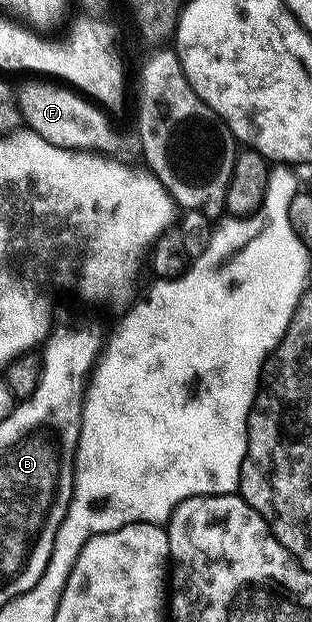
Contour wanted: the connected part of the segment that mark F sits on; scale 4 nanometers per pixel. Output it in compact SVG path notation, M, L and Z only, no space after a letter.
M27 80L17 90L18 117L41 140L70 150L111 152L119 142L119 134L111 127L108 115L94 101L55 80Z

